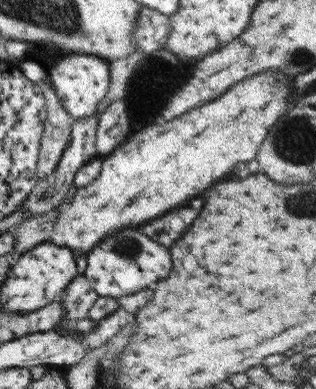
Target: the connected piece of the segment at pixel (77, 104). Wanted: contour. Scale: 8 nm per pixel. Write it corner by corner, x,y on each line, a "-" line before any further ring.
78,53
62,54
46,67
56,94
75,120
92,117
103,107
102,103
111,85
109,61
105,58

